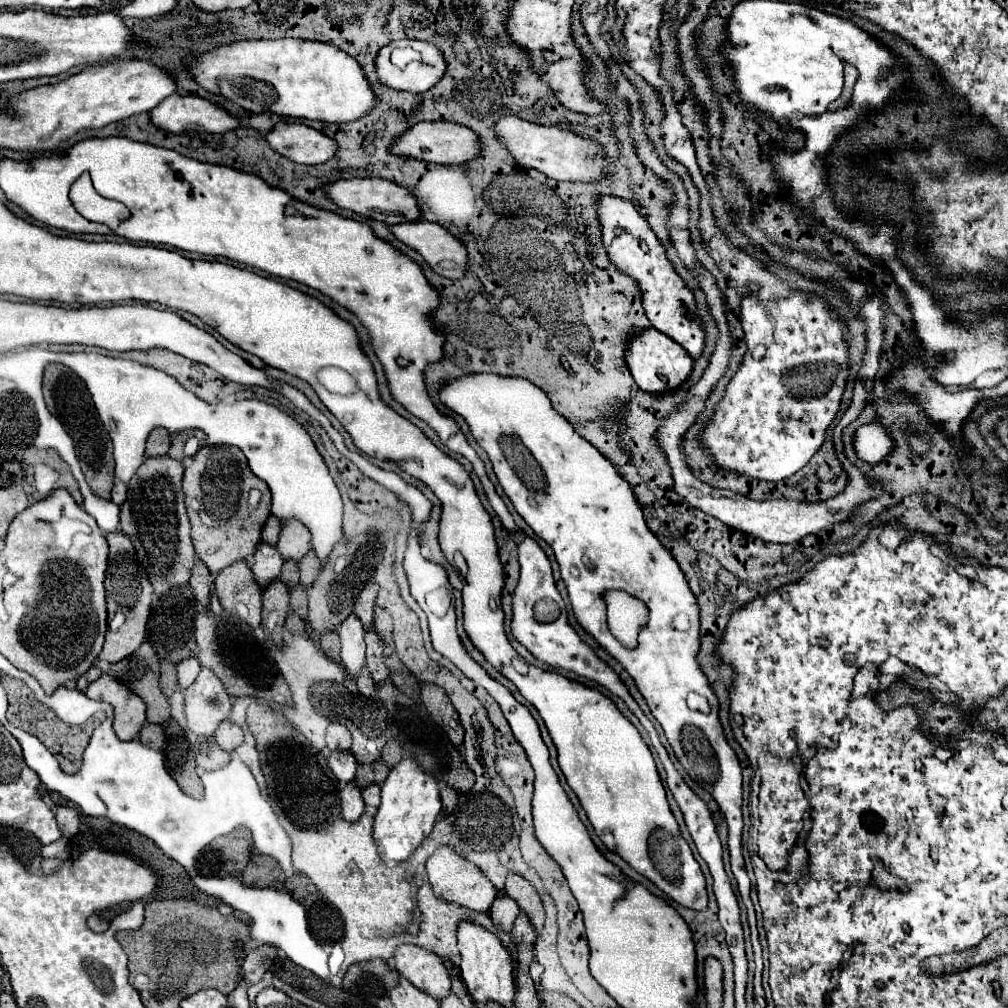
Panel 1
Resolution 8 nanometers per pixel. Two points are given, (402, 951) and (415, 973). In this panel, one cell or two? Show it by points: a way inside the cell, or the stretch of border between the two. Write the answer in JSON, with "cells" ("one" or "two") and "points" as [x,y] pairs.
{"cells":"one","points":[[408,954]]}

